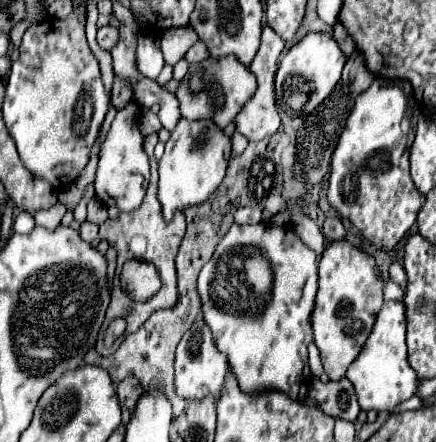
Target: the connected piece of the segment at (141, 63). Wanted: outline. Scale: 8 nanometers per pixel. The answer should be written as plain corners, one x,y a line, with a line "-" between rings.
139,34
139,46
137,46
137,68
147,78
157,78
165,60
159,48
159,42
155,42
149,34

